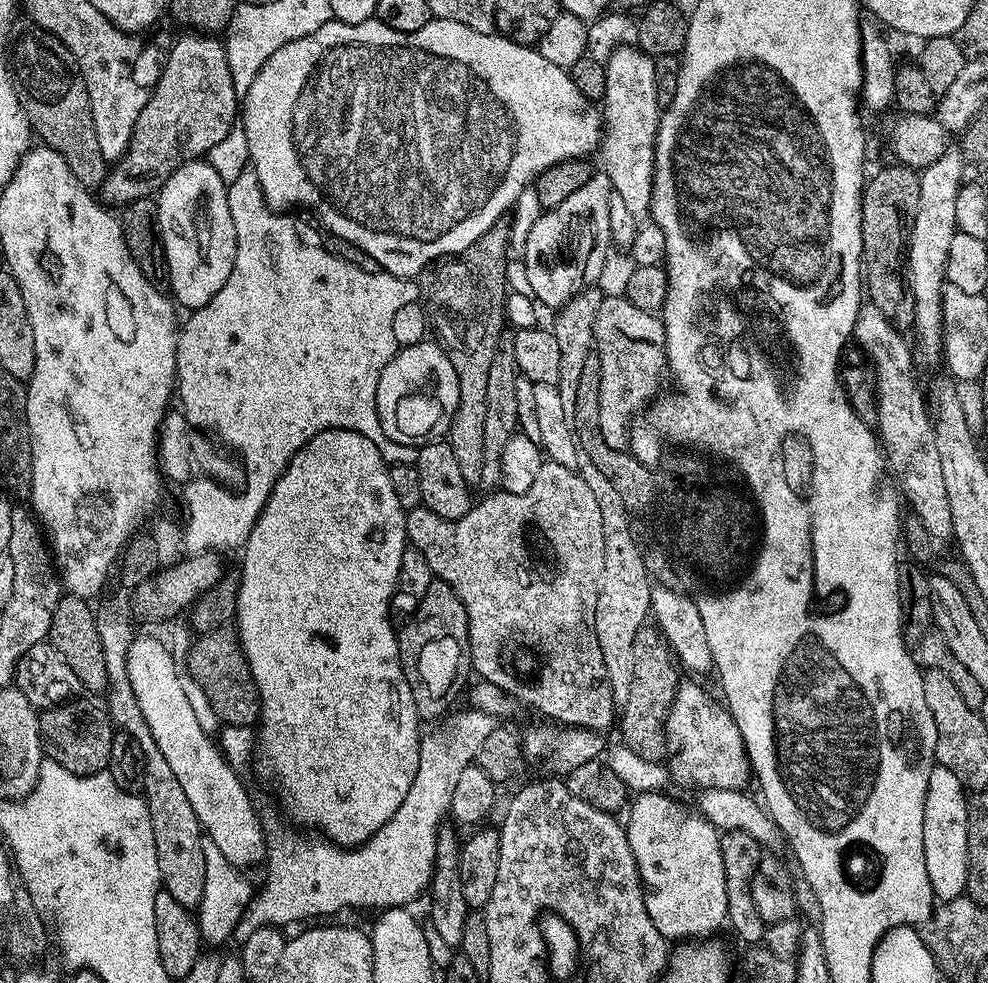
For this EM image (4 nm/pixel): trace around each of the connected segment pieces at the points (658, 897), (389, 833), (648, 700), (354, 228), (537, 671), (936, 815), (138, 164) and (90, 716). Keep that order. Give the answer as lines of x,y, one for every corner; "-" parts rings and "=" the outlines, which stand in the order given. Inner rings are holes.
663,791
641,792
631,801
627,809
628,820
626,819
626,831
630,850
634,854
634,862
638,866
640,883
644,886
644,901
646,902
646,914
650,914
650,922
654,922
658,934
662,934
669,942
692,942
697,938
708,938
720,927
725,927
728,918
728,899
726,898
726,866
722,866
722,846
720,845
720,832
707,818
700,814
695,807
687,808
684,804
678,804
670,797
664,796
=
469,707
468,712
460,712
450,720
445,719
432,733
425,735
420,742
420,761
418,774
414,774
414,782
406,793
402,806
394,810
394,818
390,818
368,841
359,846
329,846
320,844
313,852
300,852
300,840
288,828
280,828
280,820
272,812
261,811
259,821
263,824
265,846
267,848
266,865
268,877
264,880
264,888
257,887
249,899
249,904
241,916
234,933
237,941
244,941
254,934
254,930
269,926
285,926
295,920
308,920
311,916
324,916
327,912
336,912
339,908
399,908
411,905
411,900
420,896
420,891
430,884
430,853
434,848
434,837
441,827
443,818
452,807
454,782
458,782
458,774
466,770
466,766
475,761
482,750
482,742
498,726
497,717
486,714
482,710
=
645,622
634,638
634,682
630,685
630,698
626,698
618,716
619,739
641,758
657,762
665,759
666,721
682,683
679,671
678,661
664,635
655,623
=
333,18
326,26
314,30
314,34
286,42
286,46
258,70
250,90
242,98
242,126
246,130
246,142
250,142
250,168
258,174
264,203
269,208
288,210
284,208
295,204
313,208
329,233
361,247
391,276
405,278
419,277
429,264
474,246
486,230
505,219
504,212
513,211
518,199
535,185
547,168
563,160
591,157
591,152
602,144
601,109
580,93
565,69
548,62
535,47
520,44
505,35
470,30
470,26
462,26
462,22
439,18
413,32
390,30
390,26
375,18
357,24
=
548,460
538,470
538,478
534,478
534,486
530,486
530,490
526,490
522,494
510,494
503,490
493,491
484,501
473,503
472,508
462,518
457,520
444,520
438,514
434,514
428,508
423,506
418,508
407,509
404,521
406,522
406,530
408,531
407,543
411,547
416,548
424,557
426,562
430,562
430,570
432,571
433,577
437,580
444,580
450,587
456,591
458,598
462,602
462,606
466,610
468,615
468,659
470,661
470,668
473,673
476,672
480,675
479,679
485,684
493,684
498,686
505,693
506,696
510,697
513,701
521,700
524,704
529,704
532,708
537,708
544,717
549,721
557,720
558,723
564,724
563,726
571,726
574,728
590,728
593,730
605,730
604,728
613,727
614,721
618,716
618,706
614,702
612,697
612,690
610,688
610,678
606,676
606,662
602,662
602,650
598,646
598,638
596,637
596,627
594,626
594,618
596,617
596,607
598,606
598,594
600,593
600,582
604,579
604,535
602,534
602,510
598,510
598,501
594,499
594,493
590,491
588,481
580,475
579,471
574,468
567,468
566,466
558,466
558,462
=
939,763
932,767
922,810
922,850
926,854
926,874
930,874
933,897
940,902
965,895
968,886
968,797
964,783
954,770
946,770
=
184,34
188,36
180,36
172,44
172,49
166,52
162,60
160,77
156,85
152,87
152,91
148,93
148,101
146,106
142,106
142,114
138,114
138,122
134,124
134,134
130,138
130,146
126,150
126,154
119,162
111,165
107,178
102,185
102,200
105,205
120,204
119,206
127,206
133,200
142,200
151,197
153,194
159,193
160,187
170,178
170,174
174,174
180,168
180,165
190,161
199,160
207,157
210,150
214,150
214,146
218,142
222,142
226,138
226,134
230,134
232,128
238,124
238,97
234,90
234,82
230,78
230,66
226,62
226,50
223,43
215,35
212,34
=
80,702
57,704
55,708
46,708
39,713
41,742
47,759
58,762
58,766
62,766
79,776
92,776
95,772
105,771
108,767
114,725
103,707
91,708
88,704
76,703

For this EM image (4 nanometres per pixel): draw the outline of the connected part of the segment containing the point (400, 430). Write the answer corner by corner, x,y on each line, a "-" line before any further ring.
425,338
419,344
401,347
398,354
384,367
378,378
376,391
378,418
382,422
386,436
394,442
417,450
423,444
443,441
458,410
458,374
454,374
454,366
450,362
447,351
439,343
431,344
430,341
431,339

